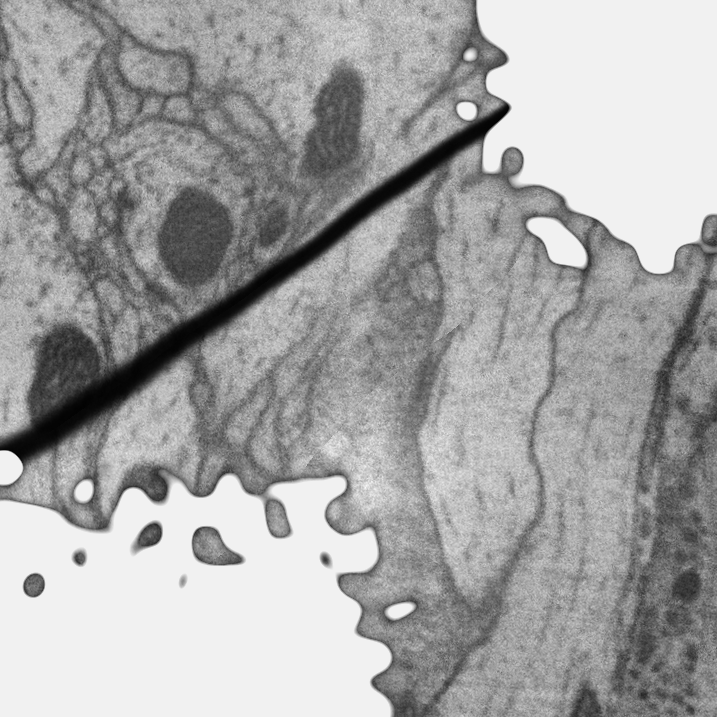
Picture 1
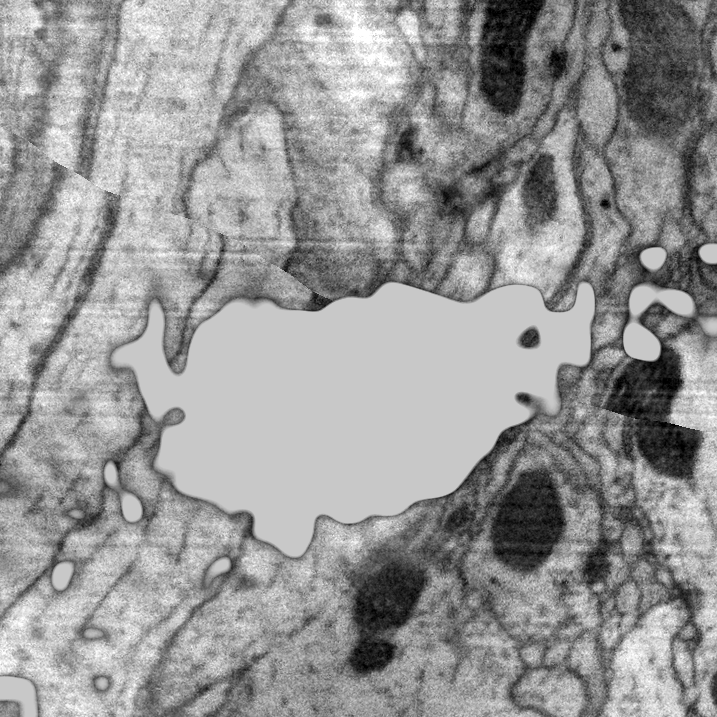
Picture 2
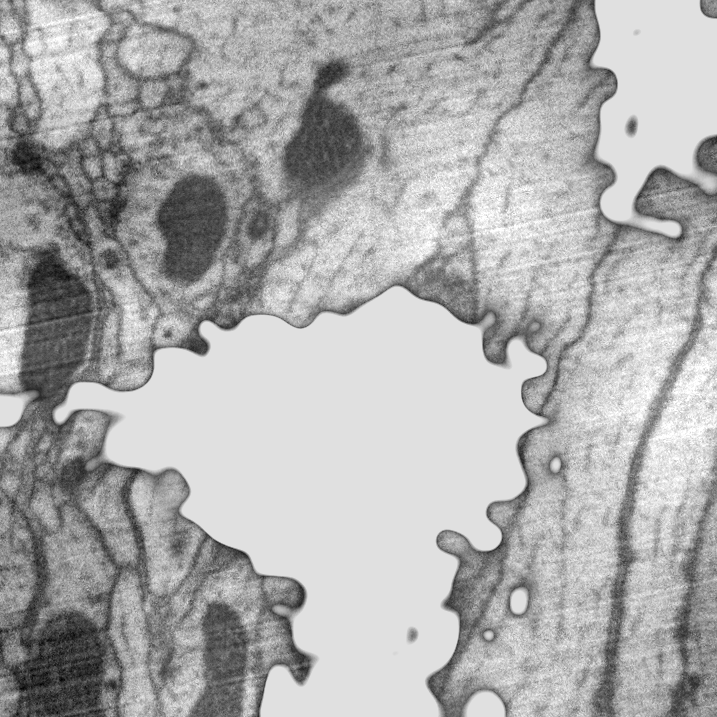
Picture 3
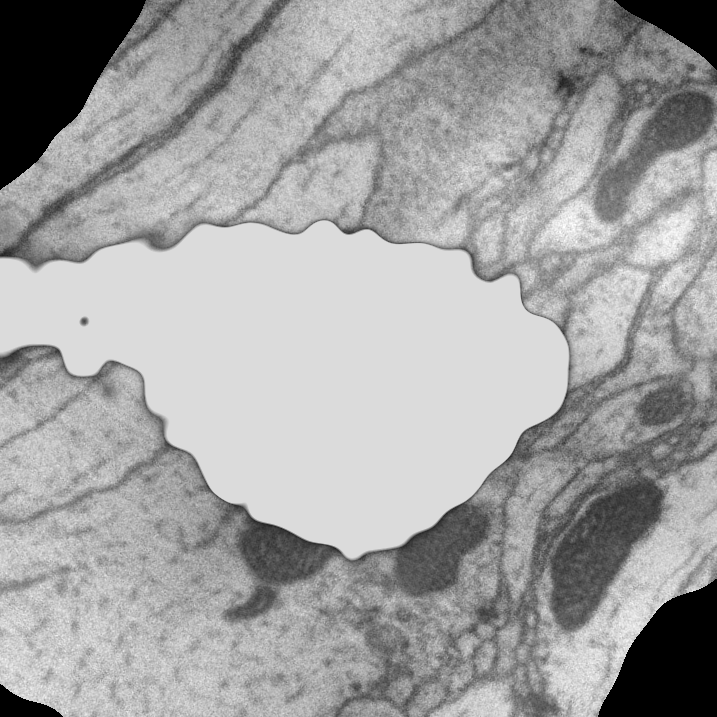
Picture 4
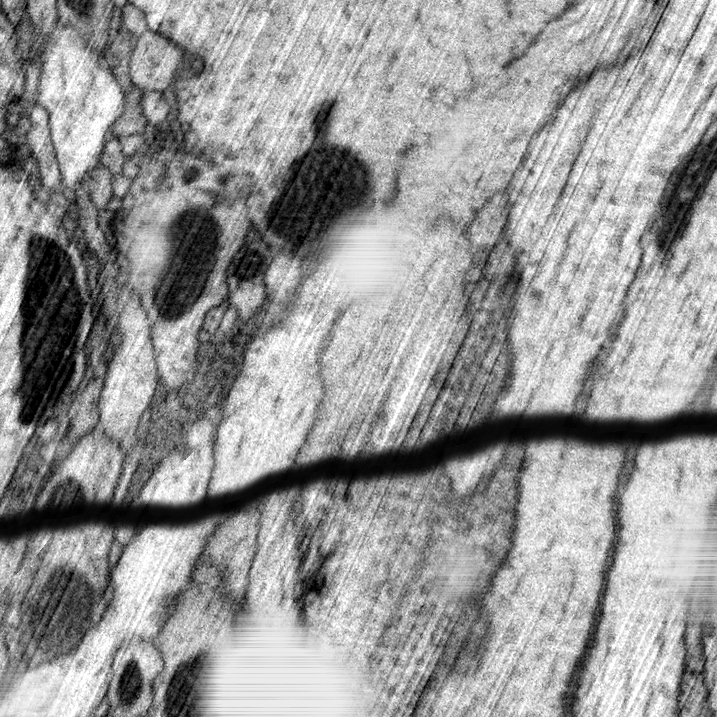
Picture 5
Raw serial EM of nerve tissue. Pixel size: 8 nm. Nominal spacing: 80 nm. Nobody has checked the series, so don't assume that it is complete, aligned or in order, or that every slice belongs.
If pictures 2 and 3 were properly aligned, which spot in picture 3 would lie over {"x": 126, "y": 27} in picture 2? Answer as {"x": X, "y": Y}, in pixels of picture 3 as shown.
{"x": 601, "y": 664}

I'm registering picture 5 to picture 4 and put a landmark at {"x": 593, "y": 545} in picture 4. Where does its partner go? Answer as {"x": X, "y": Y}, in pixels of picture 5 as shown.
{"x": 55, "y": 335}

